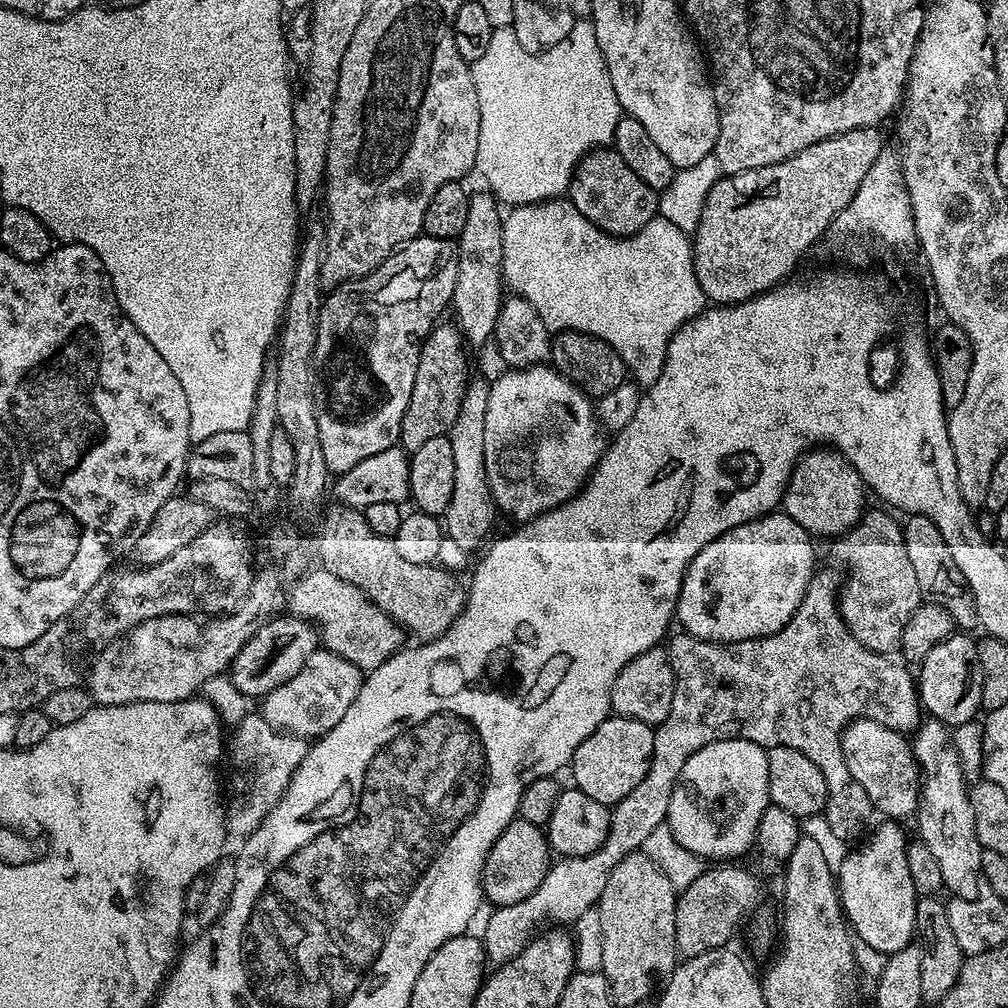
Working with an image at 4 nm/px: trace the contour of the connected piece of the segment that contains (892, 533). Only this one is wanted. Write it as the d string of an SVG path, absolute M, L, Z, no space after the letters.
M869 507L849 532L833 539L831 544L833 554L846 567L852 568L848 576L846 572L838 593L838 615L862 646L892 654L899 649L902 630L906 630L906 622L910 622L910 614L914 614L922 597L910 554L906 554L901 521L896 521L891 511L880 508Z

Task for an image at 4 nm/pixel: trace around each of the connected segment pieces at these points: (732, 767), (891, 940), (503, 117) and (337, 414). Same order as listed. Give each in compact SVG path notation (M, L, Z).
M719 740L710 746L702 746L698 754L682 766L674 790L670 794L670 810L666 823L678 844L696 856L712 862L732 862L735 856L744 856L753 851L756 842L756 827L762 814L768 809L767 751L749 740Z
M877 823L867 833L866 839L857 843L842 862L838 871L838 891L840 905L855 939L890 957L913 943L915 936L912 935L917 935L918 897L914 890L914 878L910 878L910 866L906 866L909 837L904 837L903 830L896 825L899 823L880 823L884 824Z
M591 19L577 20L576 25L570 30L570 34L566 38L562 38L562 42L558 42L558 46L539 54L522 50L512 27L493 28L490 47L486 49L486 54L482 54L482 58L478 58L476 64L471 65L471 69L474 78L474 90L478 90L478 114L480 115L476 168L478 172L484 175L484 180L489 186L487 189L501 205L541 204L544 200L555 200L563 197L572 185L572 173L580 165L581 160L589 152L595 152L612 144L614 130L622 119L622 109L618 102L618 94L614 94L614 82L610 82L610 70L606 66L606 58L598 46L598 34L594 30Z
M421 234L400 249L382 266L357 280L348 280L329 291L320 307L318 342L314 365L319 383L328 391L328 401L316 410L318 438L322 438L322 454L329 473L339 474L358 466L362 458L382 454L399 441L402 414L410 406L410 390L414 390L414 374L418 374L418 358L424 339L432 333L440 316L452 303L454 282L458 278L458 248L453 241Z

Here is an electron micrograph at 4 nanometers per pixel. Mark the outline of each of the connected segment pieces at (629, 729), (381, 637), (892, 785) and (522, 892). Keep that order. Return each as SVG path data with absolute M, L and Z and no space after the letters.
M615 714L609 715L607 720L603 720L582 742L582 746L576 748L576 753L572 755L570 773L572 772L571 783L582 790L582 794L590 794L590 798L595 798L598 802L606 805L614 805L642 778L646 778L646 770L650 770L650 762L654 754L654 728L653 725L626 718Z
M319 566L305 571L295 581L292 589L287 589L287 611L299 620L311 622L320 633L321 645L327 651L346 658L346 662L354 662L361 673L372 672L382 662L386 662L395 652L399 652L406 644L406 633L400 625L395 624L358 586L350 586L338 574L330 574L330 570Z
M854 720L840 737L844 761L858 786L866 790L873 809L884 818L911 817L920 803L919 767L911 743L901 733L890 730L873 720Z
M522 819L511 820L502 830L502 834L490 846L490 854L486 854L484 869L480 875L480 886L485 901L489 905L501 908L514 906L514 902L522 902L522 898L530 898L538 886L542 886L542 878L546 878L550 867L550 849L545 829L539 824L531 824Z

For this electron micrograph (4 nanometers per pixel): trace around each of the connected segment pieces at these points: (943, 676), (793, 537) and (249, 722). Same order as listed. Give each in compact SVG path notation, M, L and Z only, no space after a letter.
M968 634L947 636L918 666L918 691L923 711L946 726L977 719L982 702L982 666L978 666L976 640Z
M773 510L767 516L759 516L757 520L746 522L742 526L735 528L733 532L719 536L719 538L707 544L697 554L694 562L690 562L690 566L684 572L682 590L678 594L678 602L676 603L675 619L680 624L679 627L687 632L689 636L697 636L699 640L719 640L721 644L762 638L763 636L769 636L778 630L782 630L782 626L786 626L786 622L790 622L790 618L794 618L794 614L806 594L806 586L811 582L814 569L817 567L817 565L815 566L816 548L812 544L815 544L813 537L808 535L807 530L802 526L798 526L798 522L794 522L794 518L790 518L782 510Z
M250 714L246 718L242 718L242 722L231 729L230 739L226 744L226 764L232 767L232 781L229 784L227 781L226 788L227 791L228 788L232 791L232 797L227 797L226 800L226 823L229 833L233 837L248 837L266 819L270 810L274 810L274 806L288 788L294 770L298 770L302 758L306 758L309 747L307 739L276 731L264 721L263 715L260 714Z

